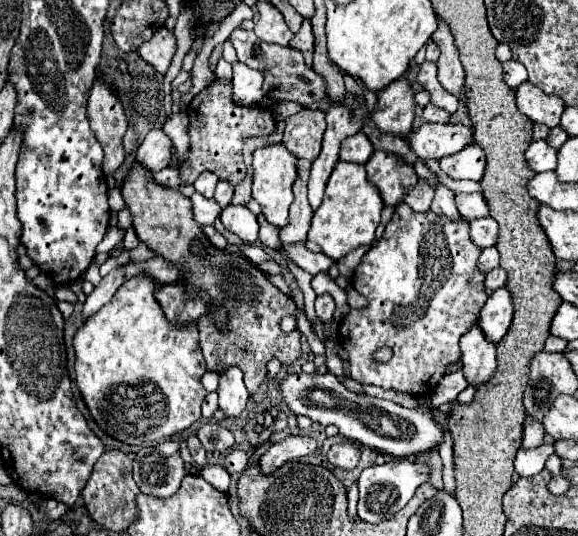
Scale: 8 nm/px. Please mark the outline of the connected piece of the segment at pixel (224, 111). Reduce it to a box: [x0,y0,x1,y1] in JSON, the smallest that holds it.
[180,79,276,185]

